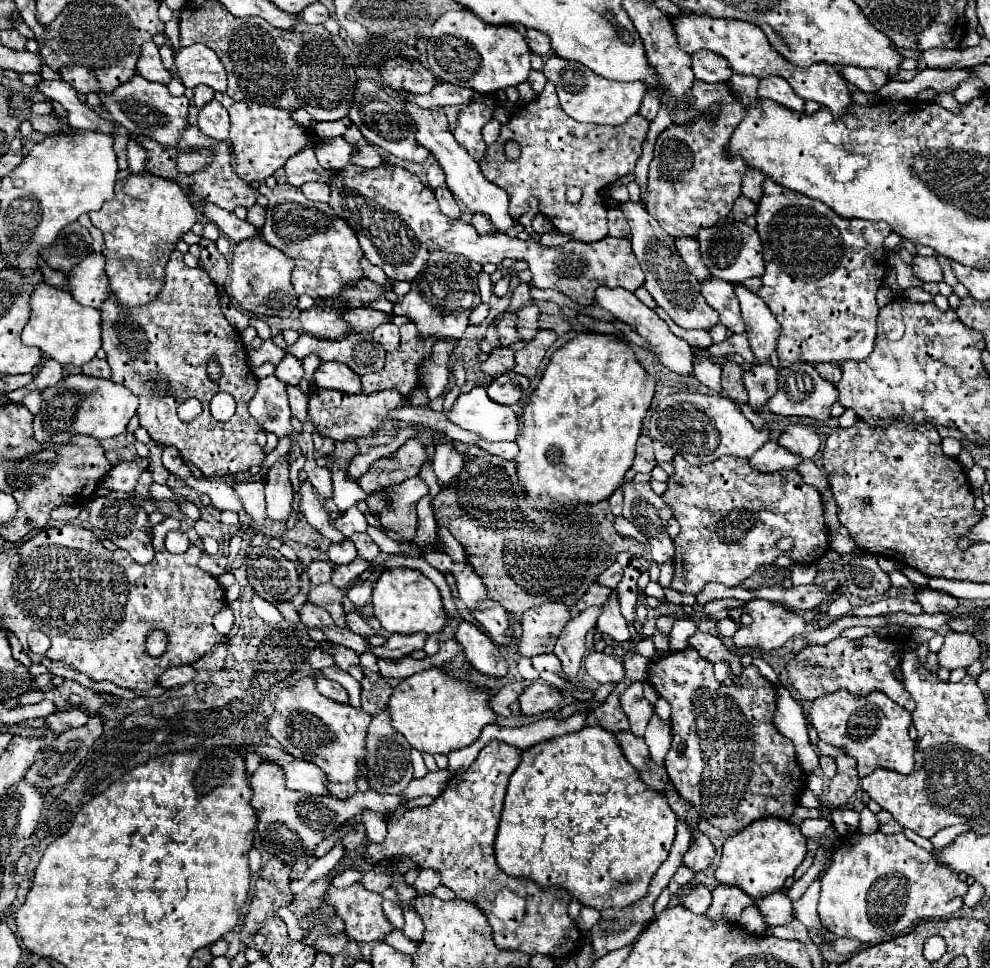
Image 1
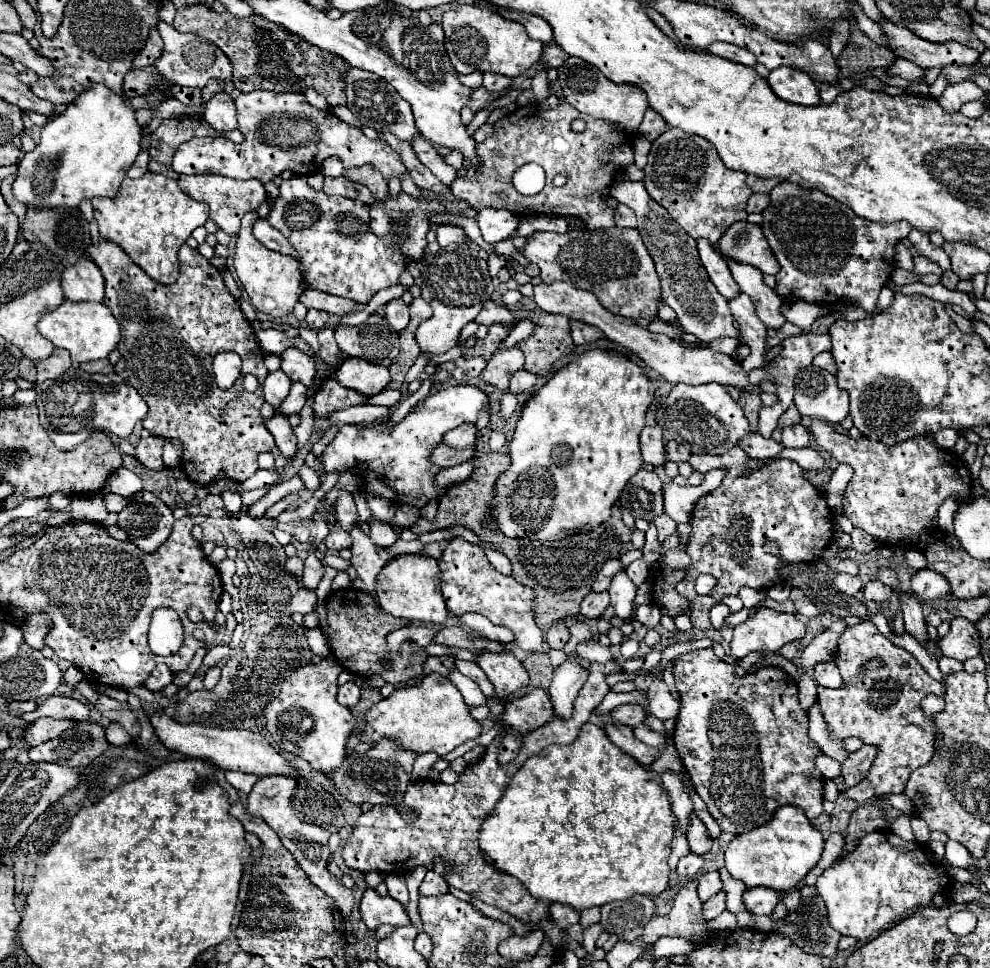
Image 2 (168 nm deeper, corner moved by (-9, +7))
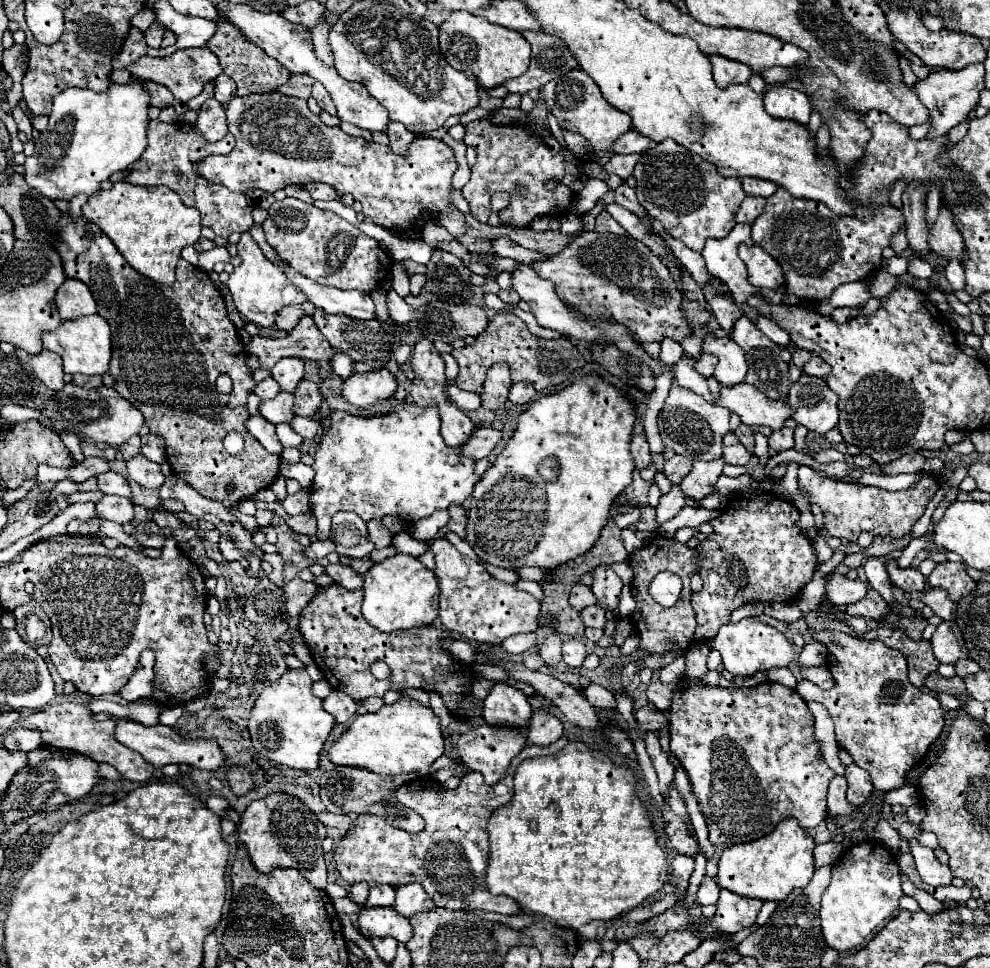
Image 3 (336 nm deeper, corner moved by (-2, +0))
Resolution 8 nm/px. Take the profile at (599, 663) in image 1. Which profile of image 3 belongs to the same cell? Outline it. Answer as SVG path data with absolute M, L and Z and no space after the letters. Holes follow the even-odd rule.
M566 639L562 645L562 655L564 655L564 663L572 669L582 667L584 659L586 659L586 645L578 639Z

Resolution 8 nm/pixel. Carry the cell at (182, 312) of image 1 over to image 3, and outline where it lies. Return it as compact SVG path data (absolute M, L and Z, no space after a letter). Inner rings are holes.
M64 215L58 223L58 229L60 229L58 253L62 257L66 275L84 281L90 287L98 303L98 315L110 323L112 329L110 373L114 377L114 389L132 405L136 405L136 409L144 415L150 433L160 435L166 441L166 455L172 473L178 479L184 479L200 495L216 499L226 507L230 507L236 501L248 499L256 495L260 489L268 487L278 475L280 457L268 453L258 439L252 439L252 435L248 435L248 429L244 427L244 423L250 417L246 401L248 395L254 391L256 381L246 363L248 357L246 345L242 343L234 323L228 319L222 293L212 285L208 275L202 269L190 265L186 259L180 259L176 267L176 281L172 287L166 287L134 271L120 255L116 245L112 245L112 241L84 217L72 221L70 215ZM220 373L228 373L234 381L234 389L230 395L216 393L214 383ZM230 431L238 431L244 437L244 449L238 455L230 455L222 445L226 433ZM228 485L234 485L234 495L226 493Z

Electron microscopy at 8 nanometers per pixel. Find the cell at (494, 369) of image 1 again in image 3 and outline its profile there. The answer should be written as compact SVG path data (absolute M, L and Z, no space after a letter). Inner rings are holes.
M494 363L488 371L486 371L486 381L482 385L482 405L486 409L498 411L506 405L508 401L508 389L510 389L512 381L510 381L510 371L508 365L504 363Z

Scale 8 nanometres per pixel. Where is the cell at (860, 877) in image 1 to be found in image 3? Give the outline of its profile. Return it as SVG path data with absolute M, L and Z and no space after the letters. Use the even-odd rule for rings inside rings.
M874 841L854 845L834 865L832 881L822 895L820 919L826 945L836 951L862 947L878 933L878 929L900 913L898 901L902 895L902 877L892 851Z

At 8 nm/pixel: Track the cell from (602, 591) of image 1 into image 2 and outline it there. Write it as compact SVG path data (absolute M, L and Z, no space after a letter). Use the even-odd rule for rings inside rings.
M591 592L581 602L581 616L585 616L585 618L601 618L601 614L607 610L607 606L609 606L607 592L599 592L599 594Z

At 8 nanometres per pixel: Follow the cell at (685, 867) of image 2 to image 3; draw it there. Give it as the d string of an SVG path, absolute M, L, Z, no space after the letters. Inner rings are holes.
M676 855L674 861L672 861L672 867L674 867L674 873L682 879L690 879L692 871L694 871L694 857L688 857L688 855Z

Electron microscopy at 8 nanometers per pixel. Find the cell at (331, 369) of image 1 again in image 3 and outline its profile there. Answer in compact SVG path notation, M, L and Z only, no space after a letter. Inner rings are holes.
M388 369L354 373L342 381L342 397L356 407L372 407L394 395L398 383Z

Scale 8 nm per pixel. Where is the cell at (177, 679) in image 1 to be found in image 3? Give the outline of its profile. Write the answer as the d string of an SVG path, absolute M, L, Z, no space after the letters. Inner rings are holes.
M146 649L146 651L141 654L140 664L134 672L134 675L128 683L124 685L124 689L120 691L120 695L122 695L126 701L136 701L136 699L142 699L142 697L152 697L155 679L153 670L154 663L154 651Z

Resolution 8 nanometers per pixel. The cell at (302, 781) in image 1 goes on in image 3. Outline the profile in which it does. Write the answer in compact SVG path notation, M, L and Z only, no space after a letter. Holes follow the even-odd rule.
M120 719L116 723L116 739L120 743L124 743L128 749L140 753L154 767L162 767L162 765L168 765L168 763L176 763L176 765L186 763L186 765L192 765L196 769L216 771L216 769L220 769L220 767L226 765L226 757L224 757L220 745L216 741L212 741L212 739L182 737L172 727L166 727L162 723L148 727L148 725L130 721L130 719Z

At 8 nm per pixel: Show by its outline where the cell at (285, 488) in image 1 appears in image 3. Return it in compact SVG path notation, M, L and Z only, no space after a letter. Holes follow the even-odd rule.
M250 417L246 421L246 429L264 445L264 449L268 449L274 455L282 453L282 443L276 437L276 427L272 423L268 423L264 417Z

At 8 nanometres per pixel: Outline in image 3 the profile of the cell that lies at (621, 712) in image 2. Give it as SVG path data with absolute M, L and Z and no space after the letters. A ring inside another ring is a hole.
M646 707L636 711L636 721L638 721L638 727L646 729L646 731L658 731L660 727L668 727L668 721L664 719L664 715L660 711L654 713Z

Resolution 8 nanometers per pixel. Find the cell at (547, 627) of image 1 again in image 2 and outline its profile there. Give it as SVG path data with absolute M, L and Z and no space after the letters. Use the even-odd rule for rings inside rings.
M555 622L549 632L545 634L545 642L549 648L555 648L555 650L563 650L563 646L567 644L569 640L569 630L567 630L567 624L565 622Z

